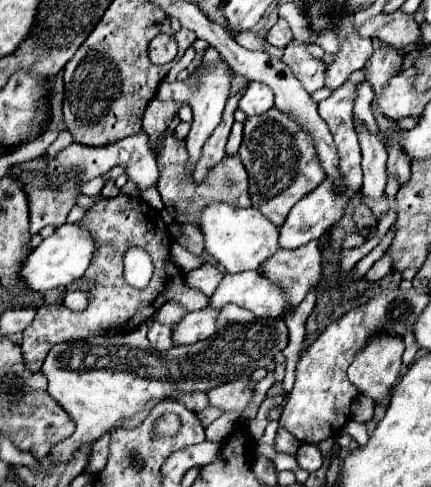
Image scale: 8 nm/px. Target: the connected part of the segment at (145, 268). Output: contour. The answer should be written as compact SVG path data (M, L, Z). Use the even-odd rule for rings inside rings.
M132 247L128 249L128 253L124 255L124 279L136 287L136 289L144 289L152 277L154 265L150 261L150 255L140 249L140 247Z

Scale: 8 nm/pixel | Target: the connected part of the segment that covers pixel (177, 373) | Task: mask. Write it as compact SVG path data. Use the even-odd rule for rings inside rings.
M226 305L218 313L218 331L212 335L212 339L194 343L194 345L182 345L182 347L172 347L168 351L156 351L148 339L146 339L146 329L148 321L140 325L136 331L124 333L124 335L114 335L114 337L90 337L82 341L72 341L72 343L60 343L54 345L42 365L44 375L48 377L48 393L54 397L54 401L70 415L74 421L76 429L74 433L56 443L50 451L50 461L60 463L60 461L70 461L74 453L82 445L90 445L98 441L104 433L112 429L132 429L138 427L140 421L144 421L150 413L150 409L160 403L174 399L176 395L188 395L188 393L208 393L212 387L218 387L220 383L232 381L234 377L250 377L256 369L268 369L272 367L274 359L278 353L282 353L288 345L288 327L282 317L276 319L260 319L252 315L252 311L244 311L236 305Z

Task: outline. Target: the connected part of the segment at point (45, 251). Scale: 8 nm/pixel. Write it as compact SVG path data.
M64 223L48 239L44 239L36 249L32 249L32 253L22 261L18 275L28 291L44 293L44 291L58 289L58 287L66 289L72 281L76 281L84 275L84 271L88 269L88 265L92 261L94 251L96 251L96 243L92 241L92 237L86 229Z

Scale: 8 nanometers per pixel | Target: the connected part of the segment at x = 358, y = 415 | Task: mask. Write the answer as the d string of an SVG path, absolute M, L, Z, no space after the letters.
M360 393L356 397L356 401L352 403L352 419L360 421L360 423L368 423L372 419L372 415L374 415L374 401L368 395Z

